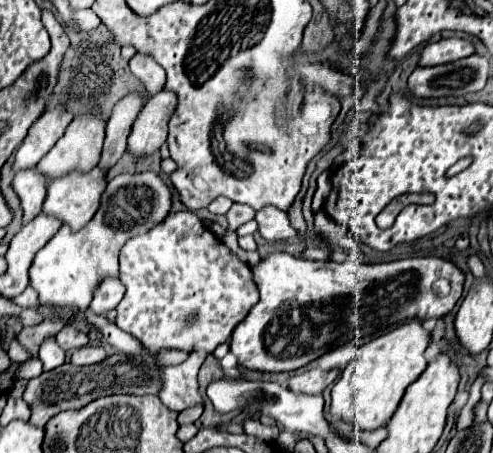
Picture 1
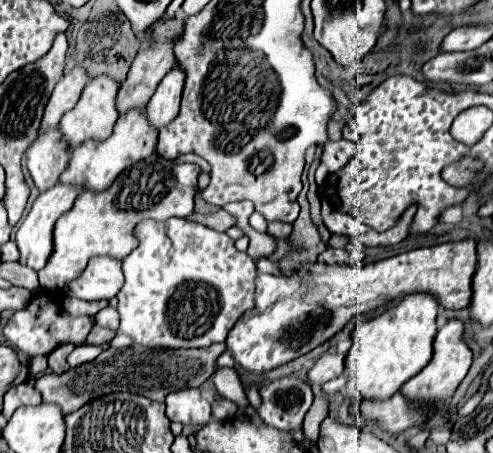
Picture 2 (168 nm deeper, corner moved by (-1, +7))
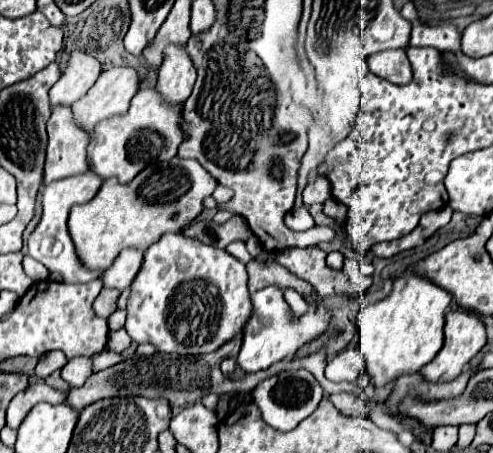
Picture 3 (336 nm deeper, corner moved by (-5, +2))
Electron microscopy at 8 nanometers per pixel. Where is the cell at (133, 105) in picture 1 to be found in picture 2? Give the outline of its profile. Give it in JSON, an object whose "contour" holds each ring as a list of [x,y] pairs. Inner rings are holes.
{"contour":[[[175,16],[175,18],[167,20],[165,24],[157,26],[155,32],[153,32],[153,36],[139,48],[139,54],[137,54],[137,58],[131,64],[129,76],[119,86],[119,92],[117,92],[117,110],[119,110],[119,116],[127,114],[129,110],[145,108],[149,104],[149,100],[155,94],[155,88],[159,86],[159,82],[163,80],[163,76],[167,72],[171,72],[171,68],[175,66],[175,56],[171,52],[171,46],[173,46],[173,40],[181,34],[181,30],[183,30],[183,18]]]}

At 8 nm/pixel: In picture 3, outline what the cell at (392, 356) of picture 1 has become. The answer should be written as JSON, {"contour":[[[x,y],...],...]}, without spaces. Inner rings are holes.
{"contour":[[[415,271],[401,273],[385,299],[367,305],[359,315],[359,333],[363,339],[363,353],[367,357],[367,371],[375,387],[383,387],[403,373],[419,371],[443,347],[445,309],[453,301],[451,293],[421,277]]]}

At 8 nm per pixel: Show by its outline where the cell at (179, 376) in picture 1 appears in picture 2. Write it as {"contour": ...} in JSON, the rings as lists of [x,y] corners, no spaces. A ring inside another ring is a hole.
{"contour":[[[183,388],[177,392],[171,392],[171,396],[167,396],[167,416],[169,420],[177,420],[181,424],[207,424],[211,420],[211,404],[209,400],[201,394],[201,388]]]}

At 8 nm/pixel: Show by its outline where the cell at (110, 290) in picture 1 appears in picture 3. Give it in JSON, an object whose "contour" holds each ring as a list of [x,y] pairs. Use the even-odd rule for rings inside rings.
{"contour":[[[125,249],[123,253],[119,253],[119,257],[115,259],[115,265],[111,265],[101,277],[103,287],[113,287],[119,291],[129,287],[143,265],[143,255],[145,251],[141,249]]]}

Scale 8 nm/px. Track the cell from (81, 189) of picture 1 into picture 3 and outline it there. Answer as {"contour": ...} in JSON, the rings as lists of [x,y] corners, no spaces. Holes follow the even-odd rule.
{"contour":[[[139,89],[131,99],[127,113],[103,119],[95,129],[89,143],[89,169],[101,179],[117,177],[123,185],[131,181],[141,169],[157,159],[171,161],[177,155],[179,145],[185,141],[185,131],[181,129],[183,117],[179,105],[165,105],[155,89]]]}

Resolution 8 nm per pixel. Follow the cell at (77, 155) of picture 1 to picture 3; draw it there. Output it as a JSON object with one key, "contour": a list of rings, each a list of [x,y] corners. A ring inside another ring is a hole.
{"contour":[[[111,67],[103,71],[97,83],[71,105],[75,121],[79,121],[79,125],[91,133],[99,121],[125,113],[137,89],[139,75],[133,67]]]}

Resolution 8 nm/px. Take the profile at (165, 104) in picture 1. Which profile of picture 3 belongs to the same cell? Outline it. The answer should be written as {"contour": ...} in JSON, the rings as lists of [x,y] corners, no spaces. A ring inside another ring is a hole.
{"contour":[[[167,45],[157,81],[157,91],[163,101],[169,105],[181,105],[191,95],[195,77],[197,73],[185,45]]]}

